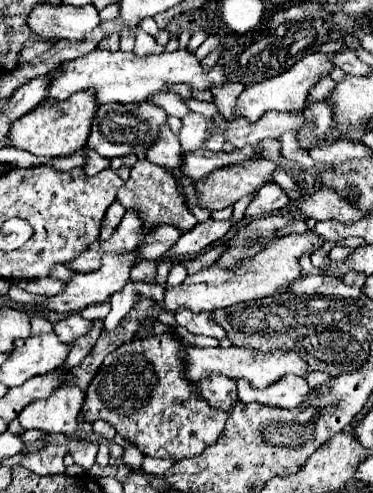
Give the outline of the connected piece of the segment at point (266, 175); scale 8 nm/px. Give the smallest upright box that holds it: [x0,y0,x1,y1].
[195,160,277,210]

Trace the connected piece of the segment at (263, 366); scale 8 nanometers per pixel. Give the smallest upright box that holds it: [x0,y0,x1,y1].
[185,346,309,388]

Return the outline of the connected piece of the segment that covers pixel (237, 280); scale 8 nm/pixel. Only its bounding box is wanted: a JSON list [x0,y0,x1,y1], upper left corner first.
[163,230,325,312]

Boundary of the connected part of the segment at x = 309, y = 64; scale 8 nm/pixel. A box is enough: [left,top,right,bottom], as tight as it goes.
[237,52,339,122]

